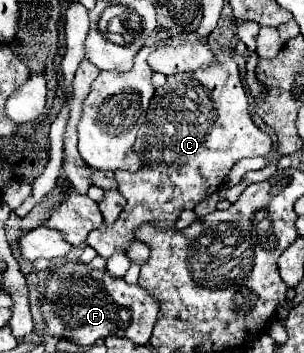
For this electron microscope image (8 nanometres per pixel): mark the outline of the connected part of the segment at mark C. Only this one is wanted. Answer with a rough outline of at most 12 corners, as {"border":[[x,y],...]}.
{"border":[[232,49],[156,89],[116,171],[118,223],[86,243],[110,259],[266,155]]}

